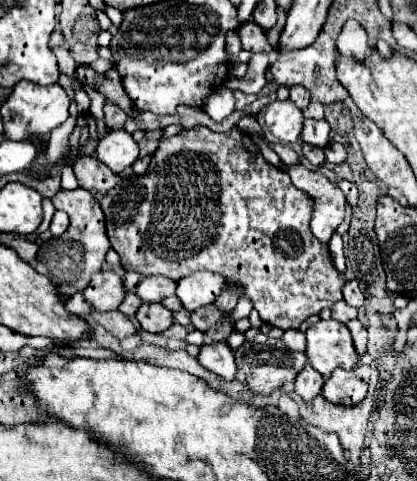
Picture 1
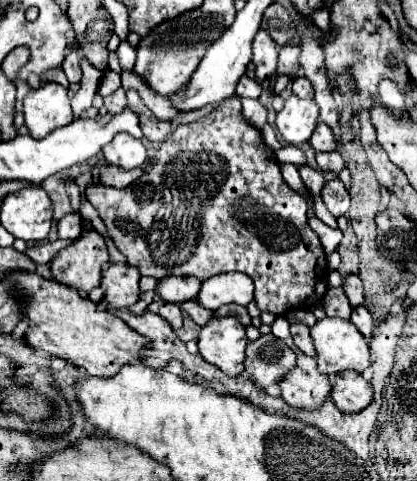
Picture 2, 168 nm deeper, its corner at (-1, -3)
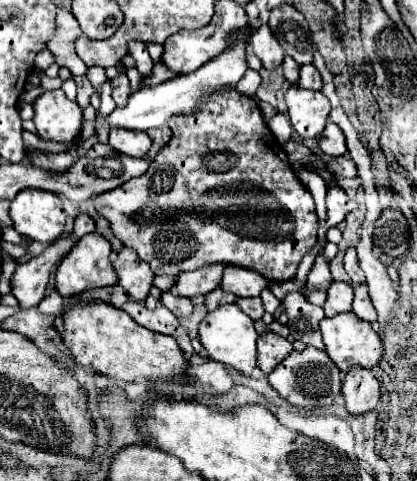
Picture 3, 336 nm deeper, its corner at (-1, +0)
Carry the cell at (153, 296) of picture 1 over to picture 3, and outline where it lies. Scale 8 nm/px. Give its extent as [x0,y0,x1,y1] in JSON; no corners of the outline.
[175,265,225,297]

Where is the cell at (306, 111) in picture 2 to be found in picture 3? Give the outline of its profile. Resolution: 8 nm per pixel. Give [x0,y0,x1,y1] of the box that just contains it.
[285,87,331,139]

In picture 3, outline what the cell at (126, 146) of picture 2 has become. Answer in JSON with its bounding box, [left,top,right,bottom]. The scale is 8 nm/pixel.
[109,129,151,159]

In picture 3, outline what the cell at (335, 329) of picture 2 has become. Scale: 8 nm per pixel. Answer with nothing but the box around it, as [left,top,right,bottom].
[321,311,383,373]

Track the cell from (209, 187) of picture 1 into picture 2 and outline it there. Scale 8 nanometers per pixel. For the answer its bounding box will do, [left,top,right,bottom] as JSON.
[85,98,329,316]

